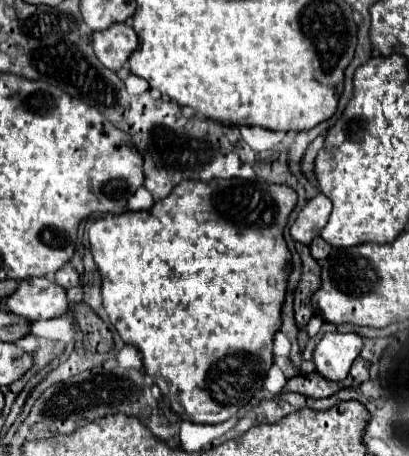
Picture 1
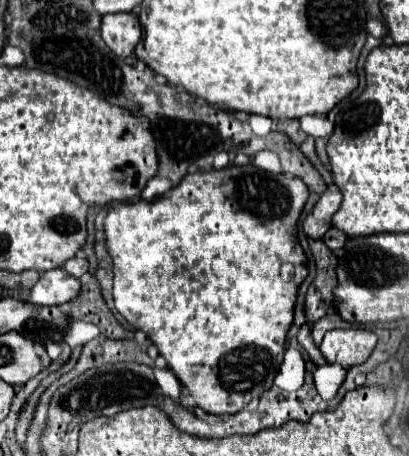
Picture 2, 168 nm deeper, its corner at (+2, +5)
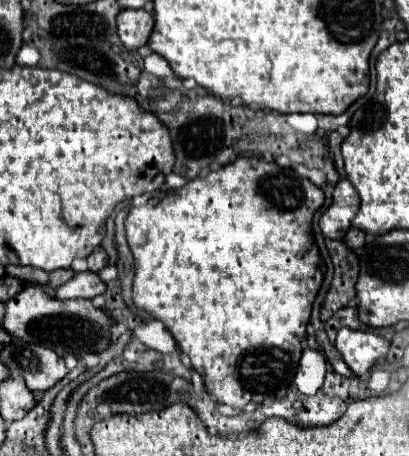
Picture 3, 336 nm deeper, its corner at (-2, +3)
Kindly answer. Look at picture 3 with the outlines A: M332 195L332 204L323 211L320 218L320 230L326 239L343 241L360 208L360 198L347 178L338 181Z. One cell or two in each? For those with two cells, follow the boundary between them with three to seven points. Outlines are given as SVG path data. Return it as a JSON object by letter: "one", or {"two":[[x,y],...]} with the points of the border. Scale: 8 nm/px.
{"A":"one"}

